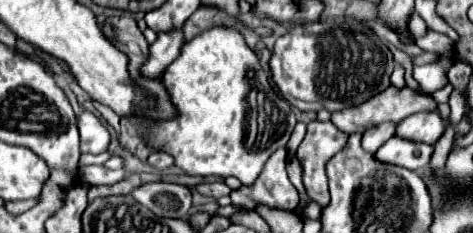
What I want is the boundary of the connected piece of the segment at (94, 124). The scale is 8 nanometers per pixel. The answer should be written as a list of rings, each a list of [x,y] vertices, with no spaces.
[[[82,112],[78,116],[80,130],[80,152],[82,154],[100,154],[110,146],[110,132],[92,112]]]

